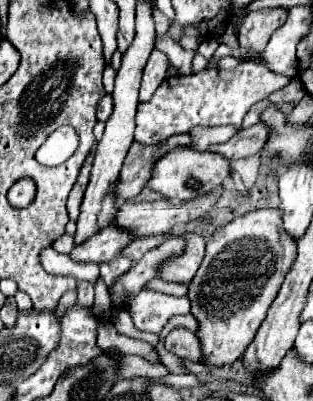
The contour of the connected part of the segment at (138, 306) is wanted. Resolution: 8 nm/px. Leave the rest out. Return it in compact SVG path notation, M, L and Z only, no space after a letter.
M144 290L136 298L132 298L128 312L132 314L138 330L158 334L170 316L190 314L190 300L187 296L180 298L166 296L154 290Z

